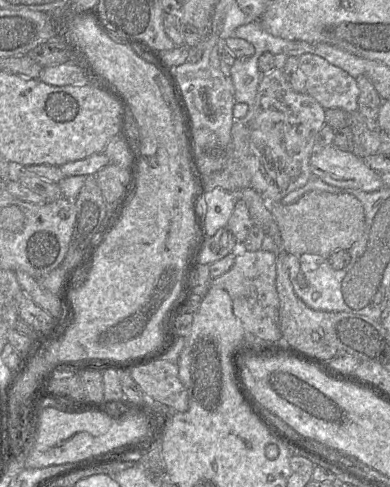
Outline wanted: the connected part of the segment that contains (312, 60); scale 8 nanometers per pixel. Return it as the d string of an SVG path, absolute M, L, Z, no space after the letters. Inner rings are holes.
M303 54L298 60L306 78L306 94L325 110L357 111L360 90L354 77L315 54Z

